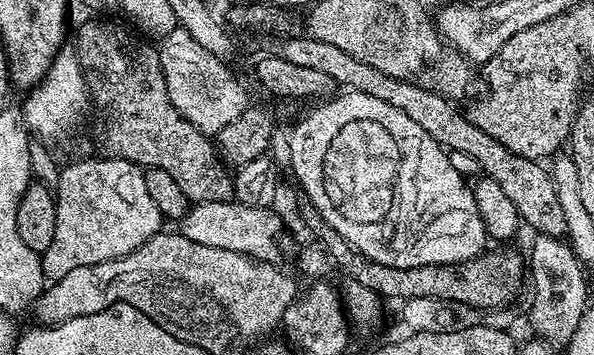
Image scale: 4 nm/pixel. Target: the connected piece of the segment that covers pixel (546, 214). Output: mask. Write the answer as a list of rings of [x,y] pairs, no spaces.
[[[260,36],[255,41],[261,55],[290,60],[290,64],[302,64],[302,68],[314,68],[333,78],[337,87],[345,91],[357,90],[366,96],[386,100],[386,104],[390,104],[390,108],[398,108],[398,112],[406,112],[406,116],[410,116],[414,124],[426,128],[426,132],[430,132],[432,139],[445,151],[457,150],[474,156],[479,169],[492,178],[494,184],[500,185],[502,192],[506,192],[508,199],[514,203],[514,208],[518,208],[521,223],[525,227],[529,226],[532,232],[551,238],[564,238],[567,235],[566,215],[562,212],[562,203],[558,200],[549,167],[526,156],[518,156],[518,152],[510,152],[510,148],[498,144],[494,136],[486,136],[482,128],[468,119],[467,113],[460,111],[459,114],[452,107],[455,105],[435,90],[426,90],[412,80],[386,76],[386,72],[378,72],[378,68],[370,68],[370,64],[362,64],[354,60],[354,56],[322,40],[307,36]]]

